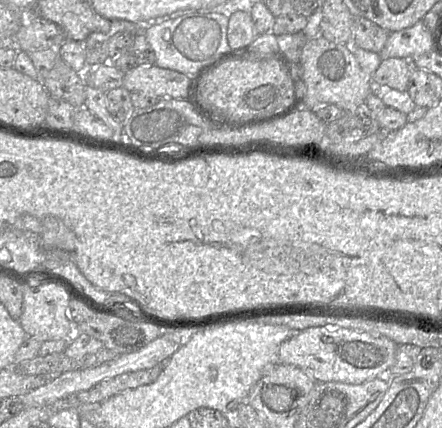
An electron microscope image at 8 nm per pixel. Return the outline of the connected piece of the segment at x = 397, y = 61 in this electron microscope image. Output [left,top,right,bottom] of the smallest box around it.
[372,58,412,91]

